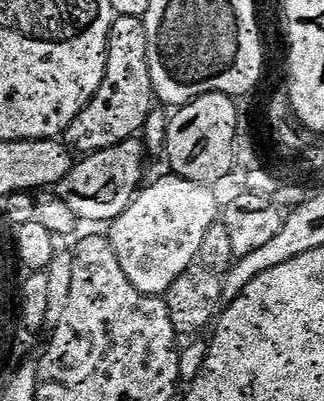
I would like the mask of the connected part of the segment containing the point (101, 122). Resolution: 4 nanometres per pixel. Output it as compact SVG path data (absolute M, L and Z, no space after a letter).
M135 41L129 47L125 43L120 46L112 44L108 52L104 83L66 130L66 144L76 152L88 155L132 140L144 130L146 120L155 107L153 101L155 102L155 80L151 75L146 45L141 41Z

